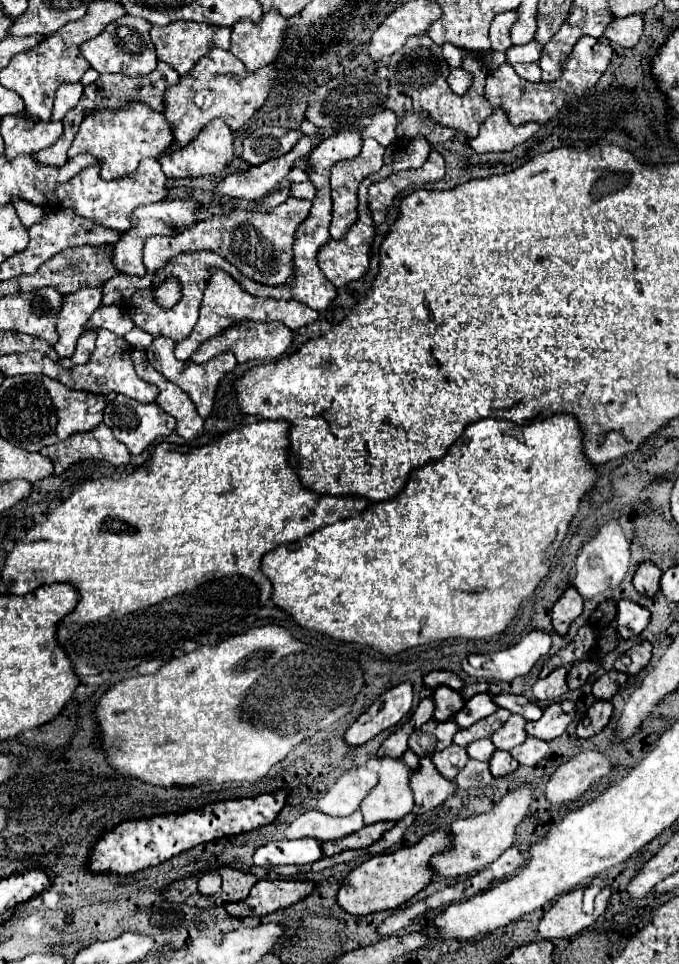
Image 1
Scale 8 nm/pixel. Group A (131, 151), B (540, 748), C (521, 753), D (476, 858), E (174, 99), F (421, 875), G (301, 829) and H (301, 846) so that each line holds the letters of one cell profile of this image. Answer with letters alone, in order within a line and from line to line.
A
B C
D
E
F
G
H

